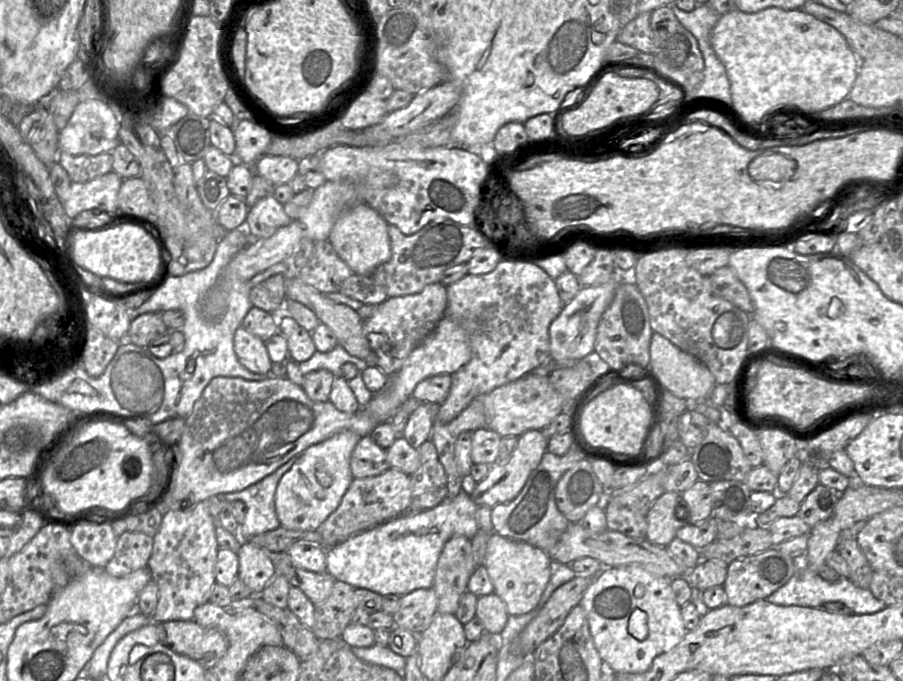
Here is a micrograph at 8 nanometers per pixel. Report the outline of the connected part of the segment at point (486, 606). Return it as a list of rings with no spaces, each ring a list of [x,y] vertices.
[[[494,592],[478,597],[476,616],[481,620],[485,633],[493,637],[499,636],[509,617],[504,602]]]

